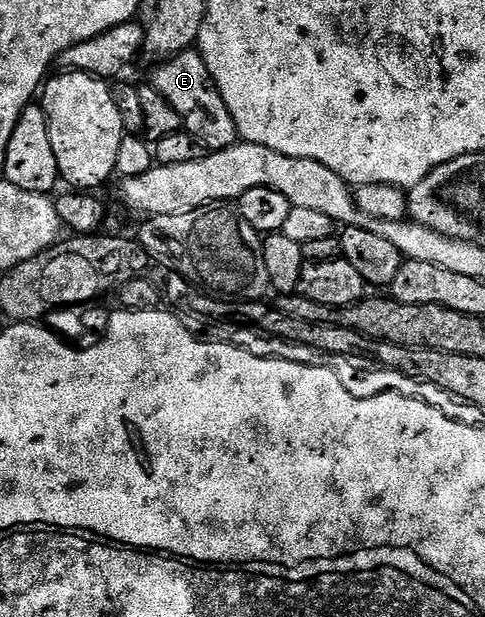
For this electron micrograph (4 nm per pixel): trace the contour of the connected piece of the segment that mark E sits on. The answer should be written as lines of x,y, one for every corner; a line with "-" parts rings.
197,51
177,53
174,57
165,58
161,63
155,65
158,66
154,69
152,83
156,87
156,91
160,91
160,95
164,95
164,99
168,99
168,103
172,103
173,109
176,110
176,115
180,115
182,128
185,132
192,134
200,144
206,146
207,150
210,151
227,149
239,144
240,138
236,123
232,119
232,115
228,111
228,107
224,103
224,99
220,95
216,83
212,79
212,75
204,63
201,53

